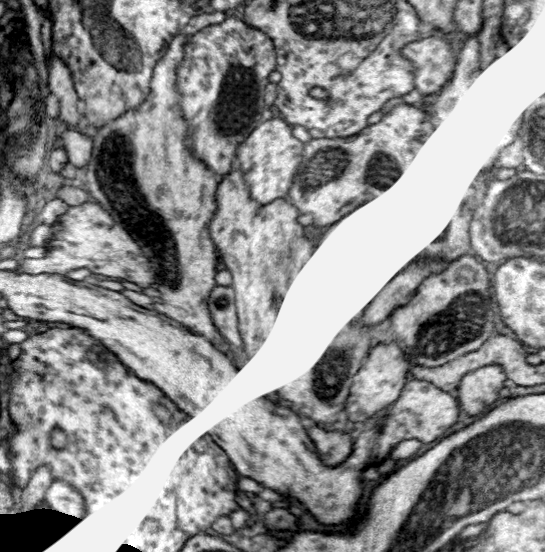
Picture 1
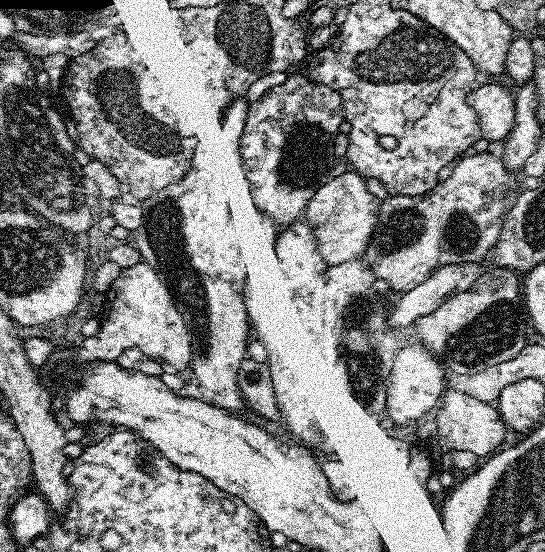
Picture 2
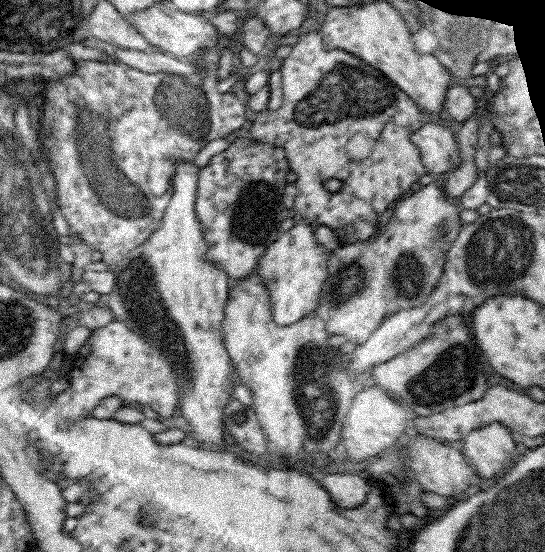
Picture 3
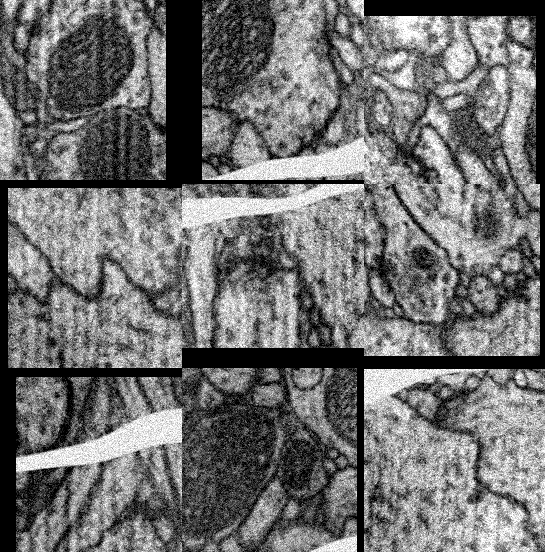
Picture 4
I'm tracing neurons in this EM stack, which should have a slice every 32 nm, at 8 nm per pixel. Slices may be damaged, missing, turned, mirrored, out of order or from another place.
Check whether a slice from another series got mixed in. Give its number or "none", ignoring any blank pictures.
4

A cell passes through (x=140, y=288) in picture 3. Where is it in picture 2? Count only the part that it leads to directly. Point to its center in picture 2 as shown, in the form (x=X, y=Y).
(x=189, y=233)

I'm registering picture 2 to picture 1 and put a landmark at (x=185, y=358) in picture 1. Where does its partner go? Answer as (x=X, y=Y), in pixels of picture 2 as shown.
(x=221, y=441)

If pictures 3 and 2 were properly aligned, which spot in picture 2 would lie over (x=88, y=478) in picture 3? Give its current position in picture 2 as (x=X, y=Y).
(x=91, y=422)

